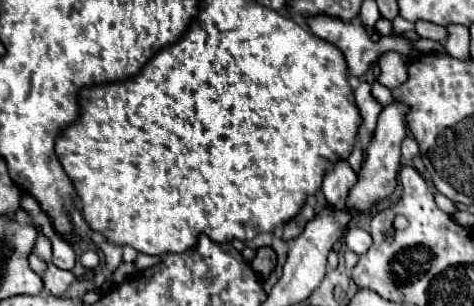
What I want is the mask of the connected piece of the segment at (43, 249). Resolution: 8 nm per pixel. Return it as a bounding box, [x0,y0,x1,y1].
[35,229,51,263]

